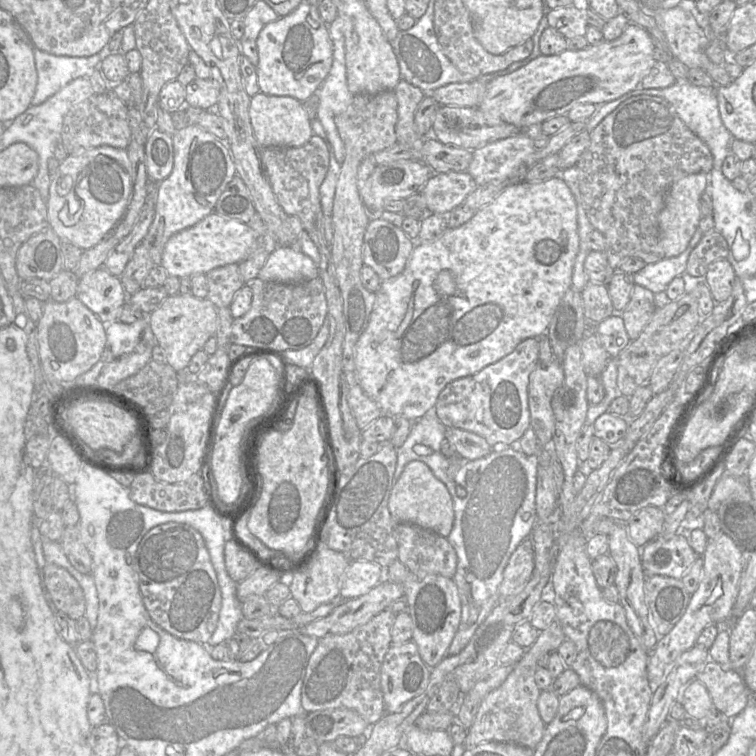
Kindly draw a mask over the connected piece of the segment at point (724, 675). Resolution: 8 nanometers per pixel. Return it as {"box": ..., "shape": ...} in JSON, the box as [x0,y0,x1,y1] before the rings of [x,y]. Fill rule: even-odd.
{"box":[695,660,752,720],"shape":[[[709,660],[695,679],[706,687],[713,705],[727,720],[734,718],[751,702],[752,694],[740,671],[723,670],[718,663]]]}

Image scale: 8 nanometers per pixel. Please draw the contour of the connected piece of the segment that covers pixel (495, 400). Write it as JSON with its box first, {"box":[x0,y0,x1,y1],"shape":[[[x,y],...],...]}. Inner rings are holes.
{"box":[434,338,539,446],"shape":[[[527,338],[520,342],[508,355],[494,364],[488,365],[478,373],[456,379],[448,383],[437,397],[434,414],[447,428],[458,428],[483,437],[490,446],[510,446],[518,441],[530,427],[528,406],[528,385],[531,372],[539,362],[539,344],[537,338]]]}

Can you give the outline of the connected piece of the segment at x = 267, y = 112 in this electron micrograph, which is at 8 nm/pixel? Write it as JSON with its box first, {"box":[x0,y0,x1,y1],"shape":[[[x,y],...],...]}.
{"box":[250,92,313,149],"shape":[[[258,92],[250,99],[250,122],[261,149],[265,147],[300,147],[313,135],[311,120],[302,102],[289,96],[271,96]]]}

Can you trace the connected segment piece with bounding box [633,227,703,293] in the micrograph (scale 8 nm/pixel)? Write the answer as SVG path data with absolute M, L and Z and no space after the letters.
M698 227L687 248L678 256L664 257L662 260L646 264L643 269L633 274L634 283L653 293L666 291L669 283L677 276L686 273L686 265L691 251L699 243L703 233Z

